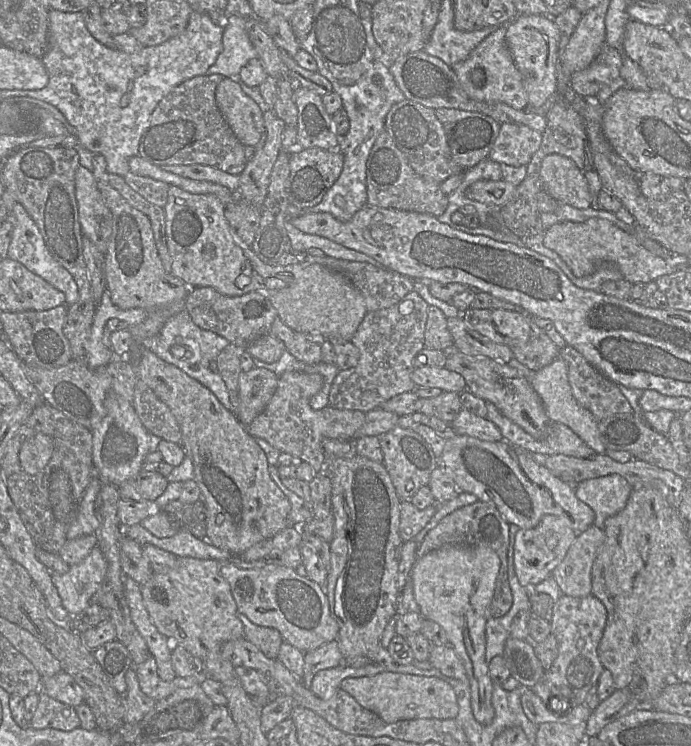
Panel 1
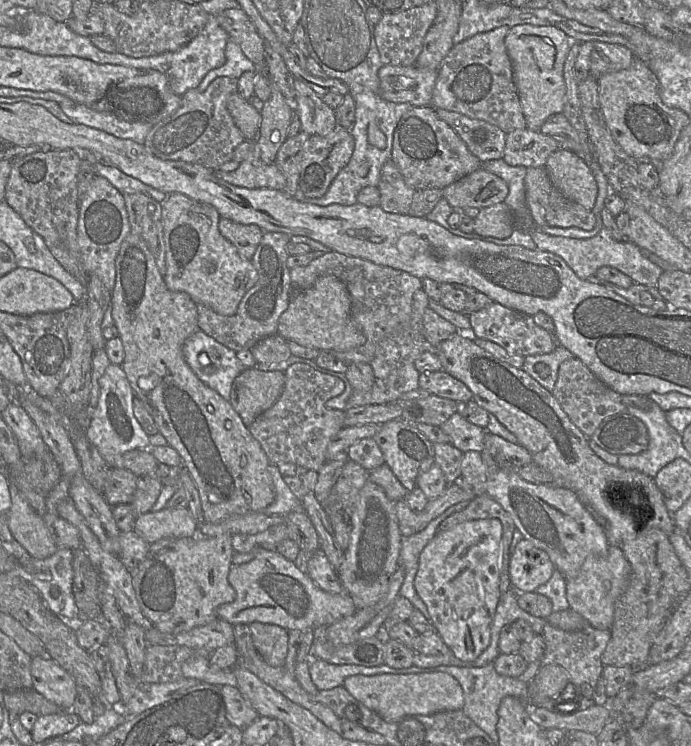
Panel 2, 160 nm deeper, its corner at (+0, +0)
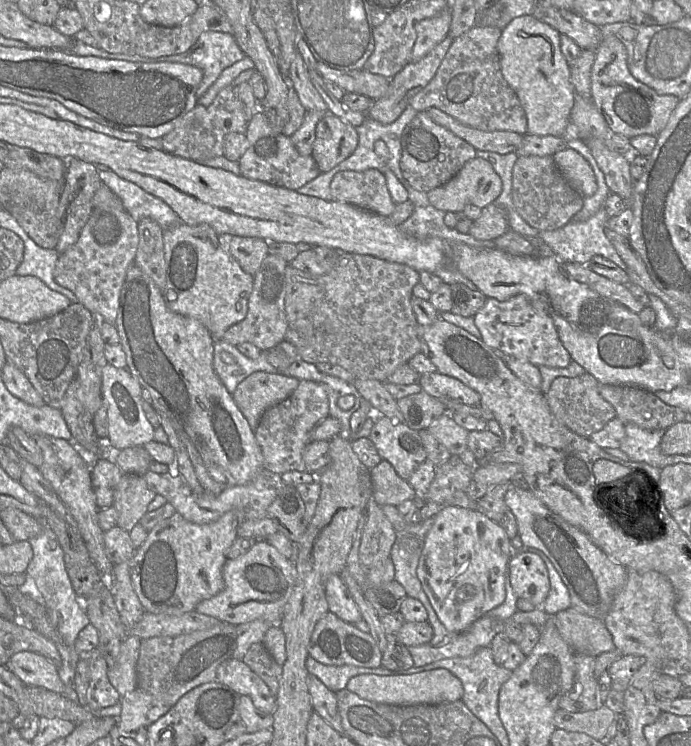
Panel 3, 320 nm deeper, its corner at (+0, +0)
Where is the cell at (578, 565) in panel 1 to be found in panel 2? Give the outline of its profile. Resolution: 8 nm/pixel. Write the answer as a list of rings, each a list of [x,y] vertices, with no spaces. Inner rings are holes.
[[[610,545],[605,556],[590,555],[576,577],[566,579],[566,597],[569,608],[579,613],[589,625],[610,630],[614,619],[614,606],[621,596],[631,573],[631,566],[620,547]]]

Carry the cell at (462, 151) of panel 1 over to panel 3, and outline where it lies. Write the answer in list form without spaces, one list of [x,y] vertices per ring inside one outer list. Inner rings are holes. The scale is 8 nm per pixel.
[[[438,108],[426,111],[436,124],[450,130],[476,150],[508,154],[515,152],[522,143],[521,134],[512,131],[482,131],[462,124]]]

